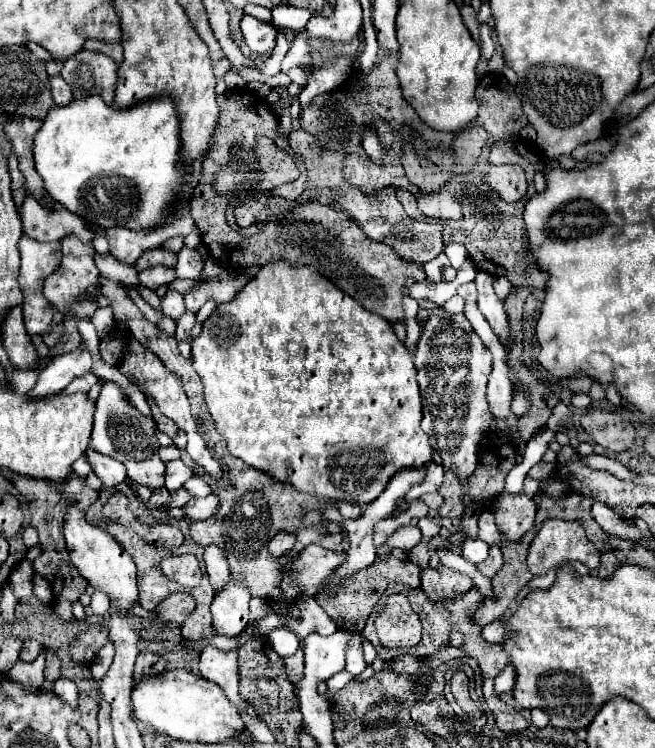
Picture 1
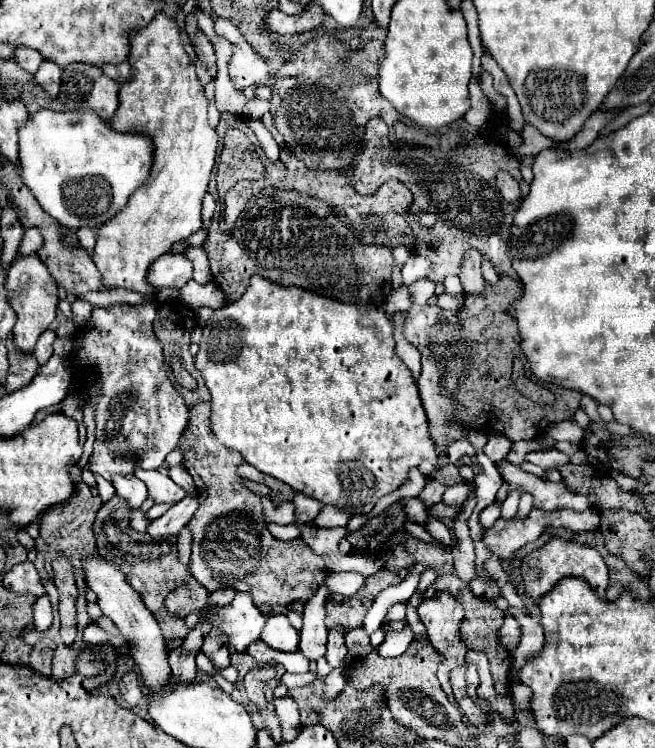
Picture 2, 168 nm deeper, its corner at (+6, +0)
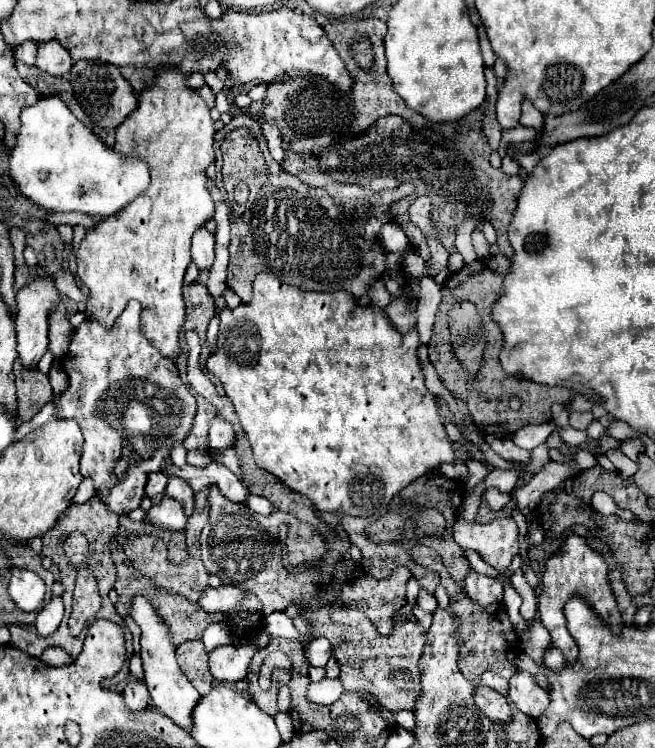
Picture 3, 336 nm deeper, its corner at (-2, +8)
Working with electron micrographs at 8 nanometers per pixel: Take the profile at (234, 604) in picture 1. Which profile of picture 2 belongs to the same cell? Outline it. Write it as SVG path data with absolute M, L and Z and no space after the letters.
M213 628L205 636L201 650L207 654L209 660L213 660L213 664L217 668L229 666L229 638L225 634L221 634L219 628Z

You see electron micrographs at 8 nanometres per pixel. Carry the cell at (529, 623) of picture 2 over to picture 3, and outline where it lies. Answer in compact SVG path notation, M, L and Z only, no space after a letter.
M557 648L547 650L547 654L545 654L545 664L549 666L549 670L559 670L559 668L563 668L563 666L565 666L565 658L563 658L561 650L557 650Z

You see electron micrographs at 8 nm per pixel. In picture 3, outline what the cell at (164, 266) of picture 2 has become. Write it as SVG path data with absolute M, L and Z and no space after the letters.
M199 228L193 234L191 258L199 266L199 270L205 270L211 266L215 258L215 234L211 234L207 228Z

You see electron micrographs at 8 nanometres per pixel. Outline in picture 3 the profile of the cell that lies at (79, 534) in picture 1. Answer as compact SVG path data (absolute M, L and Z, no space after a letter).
M143 596L133 598L131 606L131 618L139 624L141 628L141 658L143 658L143 668L145 668L145 678L143 682L149 688L151 694L151 704L171 718L179 728L191 732L191 710L195 708L195 702L199 702L201 694L193 688L193 684L187 680L187 676L181 672L177 658L175 658L175 644L171 642L171 636L167 634L167 626L163 620L155 614L151 602Z

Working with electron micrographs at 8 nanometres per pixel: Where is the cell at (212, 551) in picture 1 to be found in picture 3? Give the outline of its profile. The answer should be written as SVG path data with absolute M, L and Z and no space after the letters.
M189 640L177 648L177 662L181 670L189 676L191 684L199 690L199 694L209 694L211 690L211 674L207 666L207 652L201 640Z

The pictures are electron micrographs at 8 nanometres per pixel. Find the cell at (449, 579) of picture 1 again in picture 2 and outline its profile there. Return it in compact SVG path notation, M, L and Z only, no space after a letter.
M437 592L433 598L423 598L417 614L421 618L421 622L427 626L427 634L429 634L429 642L435 646L435 650L439 650L445 660L441 662L439 670L437 670L437 678L441 682L441 688L451 696L451 684L449 684L449 672L453 670L453 666L457 666L459 662L465 664L465 652L467 648L461 644L459 640L459 622L463 620L463 606L461 602L449 594L449 592Z

